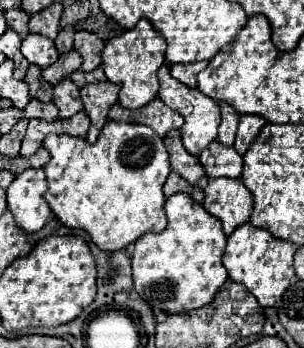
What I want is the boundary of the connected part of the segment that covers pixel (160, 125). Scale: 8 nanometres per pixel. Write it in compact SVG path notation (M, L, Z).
M153 99L151 103L141 107L141 113L139 113L139 109L129 111L117 103L109 111L109 119L125 121L125 123L145 123L153 131L157 131L161 137L171 129L181 129L181 125L183 125L183 117L177 111L169 109L161 99Z

